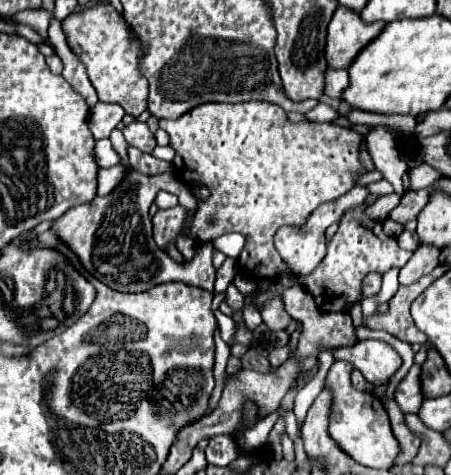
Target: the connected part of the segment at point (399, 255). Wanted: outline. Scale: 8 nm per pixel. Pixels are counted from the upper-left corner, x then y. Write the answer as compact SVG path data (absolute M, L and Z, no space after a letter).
M363 204L363 206L357 206L355 210L349 210L343 218L341 218L341 224L339 224L339 230L337 230L337 234L331 238L331 242L327 244L327 256L323 258L323 262L317 266L317 270L313 270L309 276L301 276L301 278L297 278L299 282L301 282L301 286L307 290L307 292L311 292L313 294L313 298L315 298L315 302L317 302L317 306L323 310L323 312L343 312L343 310L349 310L355 302L359 302L361 300L361 280L365 278L365 274L369 274L369 272L387 272L387 270L391 270L391 268L403 268L405 264L407 264L407 260L411 258L411 252L405 252L405 250L401 250L399 246L397 246L397 240L395 238L391 238L391 236L387 236L385 232L383 232L383 228L381 228L381 222L377 222L377 220L371 220L371 218L367 218L365 214L363 214L363 208L365 208L367 204Z

